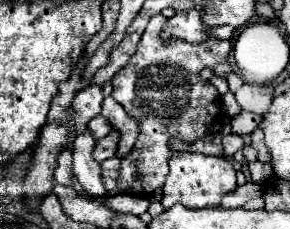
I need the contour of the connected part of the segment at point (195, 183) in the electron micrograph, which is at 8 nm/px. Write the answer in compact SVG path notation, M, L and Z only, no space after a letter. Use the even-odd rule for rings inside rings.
M175 153L169 161L169 175L163 185L163 207L171 209L175 203L185 205L187 209L217 207L221 199L235 191L235 169L223 157L201 155L201 153Z

